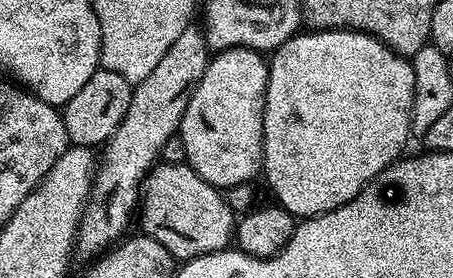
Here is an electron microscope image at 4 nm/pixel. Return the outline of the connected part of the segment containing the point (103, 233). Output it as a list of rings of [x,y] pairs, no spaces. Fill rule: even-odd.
[[[189,26],[165,51],[164,58],[153,67],[152,74],[133,85],[128,114],[124,114],[120,126],[101,149],[100,163],[92,176],[89,200],[78,225],[77,255],[97,257],[127,235],[126,227],[133,216],[135,219],[140,204],[142,181],[159,163],[162,147],[168,138],[179,135],[184,110],[188,110],[188,102],[200,78],[204,78],[207,63],[208,49],[203,29]]]

